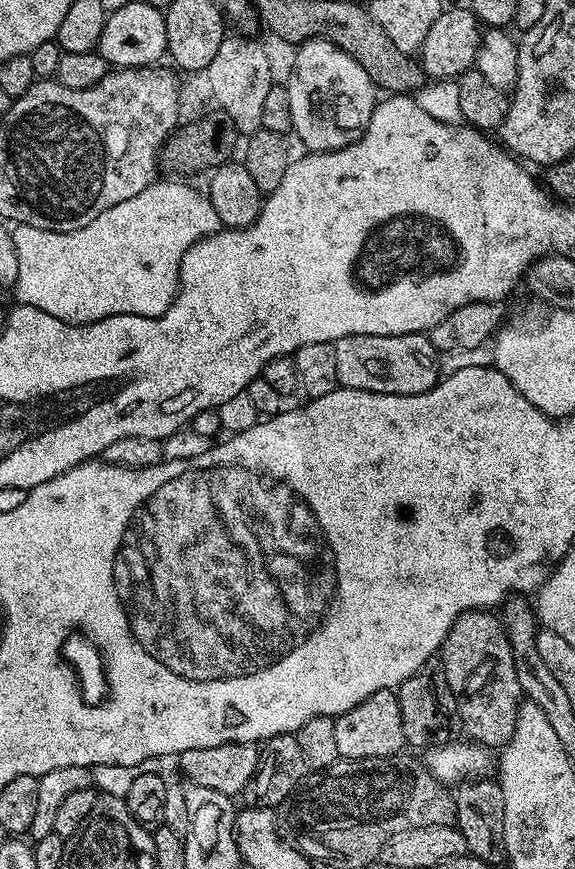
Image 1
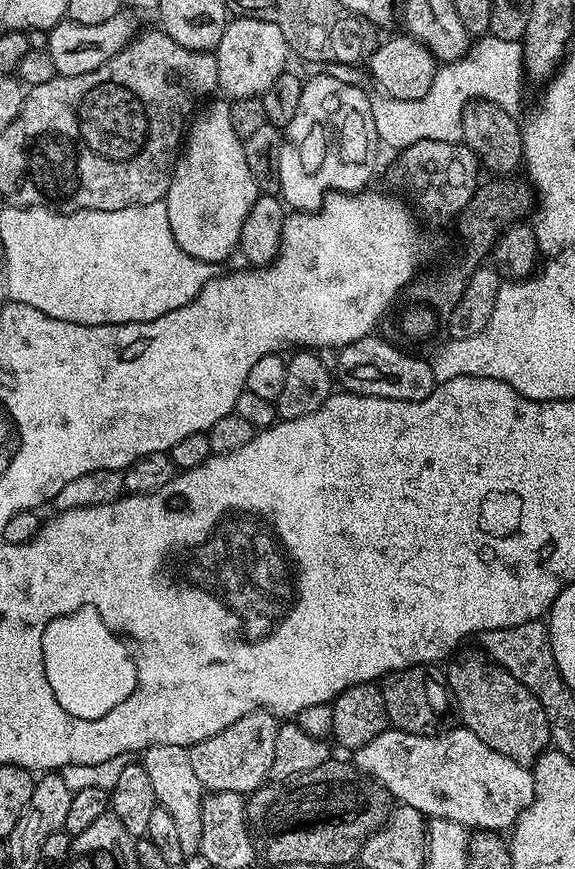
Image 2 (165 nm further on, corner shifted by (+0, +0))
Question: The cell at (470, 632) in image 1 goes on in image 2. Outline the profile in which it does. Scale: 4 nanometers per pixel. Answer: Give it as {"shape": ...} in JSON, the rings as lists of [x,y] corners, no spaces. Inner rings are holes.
{"shape":[[[476,652],[460,655],[453,655],[447,661],[446,675],[459,719],[460,716],[464,719],[461,720],[463,727],[478,734],[490,750],[498,750],[498,754],[506,754],[506,758],[525,766],[535,764],[543,752],[549,751],[552,739],[542,702],[538,702],[514,674],[487,655],[479,656]]]}

